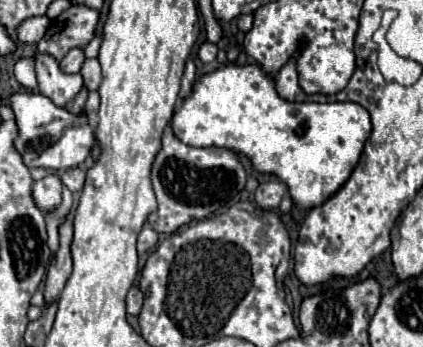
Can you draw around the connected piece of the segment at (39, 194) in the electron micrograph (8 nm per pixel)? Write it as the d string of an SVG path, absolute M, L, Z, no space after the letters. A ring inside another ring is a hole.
M48 175L40 181L34 183L34 189L32 189L32 195L34 195L34 201L36 205L48 213L52 209L56 209L62 202L62 189L63 184L56 175Z

